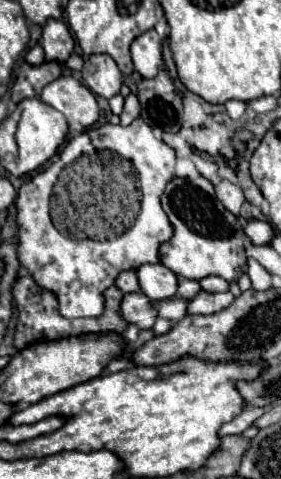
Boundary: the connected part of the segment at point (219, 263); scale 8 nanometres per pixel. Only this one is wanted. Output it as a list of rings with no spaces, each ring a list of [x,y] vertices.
[[[174,177],[162,195],[162,207],[174,225],[174,237],[160,247],[160,263],[172,269],[178,277],[196,279],[202,277],[222,277],[228,283],[238,281],[242,273],[248,271],[242,223],[236,215],[216,203],[208,193],[194,187],[186,179]]]

